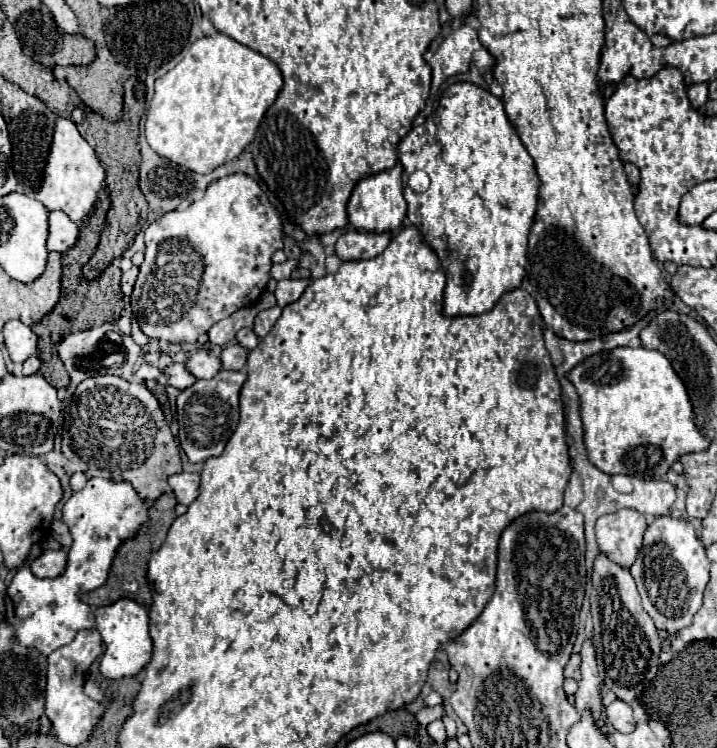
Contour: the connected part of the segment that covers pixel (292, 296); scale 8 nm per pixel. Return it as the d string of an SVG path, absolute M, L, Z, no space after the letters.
M291 278L289 280L279 280L277 290L275 290L277 304L283 308L283 306L295 302L303 294L307 284L309 284L309 280L291 280Z

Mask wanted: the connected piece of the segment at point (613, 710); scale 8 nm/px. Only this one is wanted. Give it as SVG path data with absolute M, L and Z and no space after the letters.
M615 700L613 704L609 704L605 708L605 716L609 720L609 724L617 730L617 732L633 732L635 730L635 720L633 720L633 710L627 702L623 700Z

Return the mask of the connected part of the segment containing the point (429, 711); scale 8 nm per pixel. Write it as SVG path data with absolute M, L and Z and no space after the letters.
M423 706L415 716L421 726L427 726L431 720L437 720L443 716L443 706Z

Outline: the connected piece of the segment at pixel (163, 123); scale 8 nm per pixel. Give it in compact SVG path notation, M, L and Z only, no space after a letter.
M225 34L199 38L173 70L155 80L155 96L145 118L147 142L159 156L187 166L197 174L209 174L217 166L237 158L251 144L265 110L275 102L281 86L283 76L277 64L267 56L261 56Z

